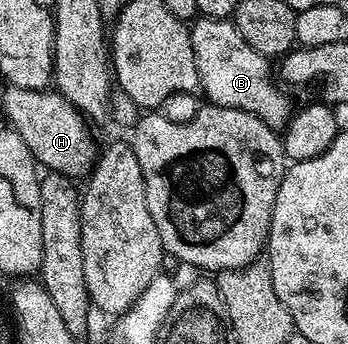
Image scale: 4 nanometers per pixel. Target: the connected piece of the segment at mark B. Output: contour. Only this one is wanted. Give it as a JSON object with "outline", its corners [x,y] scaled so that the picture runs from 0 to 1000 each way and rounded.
{"outline":[[[586,47],[560,55],[543,73],[543,87],[569,241],[578,265],[592,265],[589,288],[609,302],[721,326],[782,375],[819,375],[822,352],[839,334],[839,311],[833,314],[830,285],[819,279],[825,270],[782,230],[779,177],[724,145],[713,122],[701,122],[661,58],[612,58]]]}

